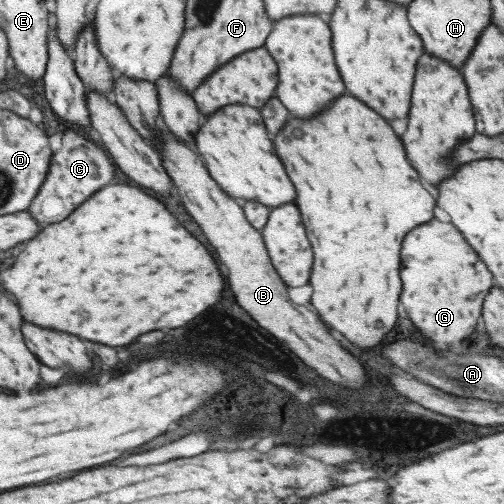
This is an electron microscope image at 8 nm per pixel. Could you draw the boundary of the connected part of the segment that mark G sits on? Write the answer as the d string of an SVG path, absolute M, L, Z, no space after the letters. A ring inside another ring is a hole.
M431 218L429 222L413 228L401 246L401 296L407 318L417 332L437 348L449 348L463 342L475 328L481 302L489 288L494 286L493 276L483 268L483 262L465 244L460 232L447 222Z

